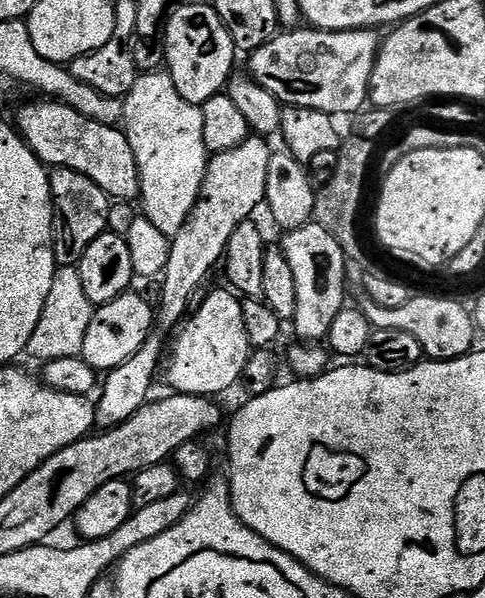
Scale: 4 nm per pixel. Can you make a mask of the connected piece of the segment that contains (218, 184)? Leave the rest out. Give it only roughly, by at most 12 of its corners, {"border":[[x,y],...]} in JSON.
{"border":[[249,136],[210,155],[170,239],[155,325],[106,371],[98,429],[152,397],[165,347],[229,236],[264,205],[273,153]]}

